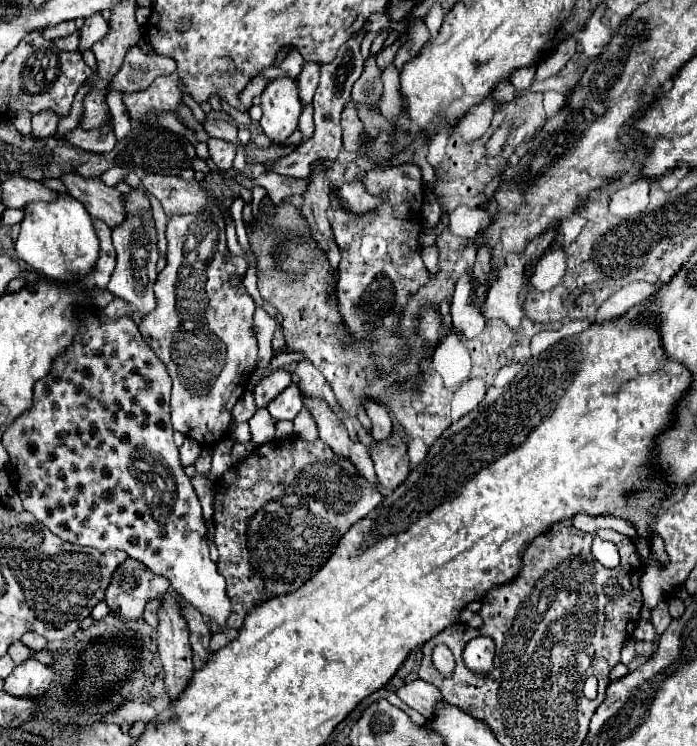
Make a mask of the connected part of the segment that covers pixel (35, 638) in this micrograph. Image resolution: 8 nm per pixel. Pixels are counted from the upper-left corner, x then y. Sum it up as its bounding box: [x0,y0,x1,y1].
[20,633,46,653]

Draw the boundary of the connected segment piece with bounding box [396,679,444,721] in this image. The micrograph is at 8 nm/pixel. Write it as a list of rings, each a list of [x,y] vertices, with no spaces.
[[[416,679],[416,681],[412,681],[412,683],[402,685],[402,687],[396,691],[396,695],[398,695],[406,705],[410,705],[410,707],[416,709],[420,715],[424,715],[426,721],[430,721],[430,717],[434,715],[434,705],[438,705],[438,701],[444,701],[442,695],[440,695],[440,691],[438,691],[434,685],[422,681],[422,679]]]

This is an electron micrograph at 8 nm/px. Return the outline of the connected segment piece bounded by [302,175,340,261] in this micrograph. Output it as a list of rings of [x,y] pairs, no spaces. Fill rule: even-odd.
[[[314,175],[314,177],[316,179],[304,193],[302,215],[306,217],[312,237],[318,243],[318,247],[326,253],[326,257],[330,255],[334,261],[340,251],[334,245],[334,235],[332,235],[332,227],[330,227],[330,189],[328,189],[328,181],[322,181],[322,179],[326,179],[324,175],[322,177]]]

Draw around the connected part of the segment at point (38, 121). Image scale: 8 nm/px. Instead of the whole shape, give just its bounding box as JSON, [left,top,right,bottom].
[32,111,58,137]

